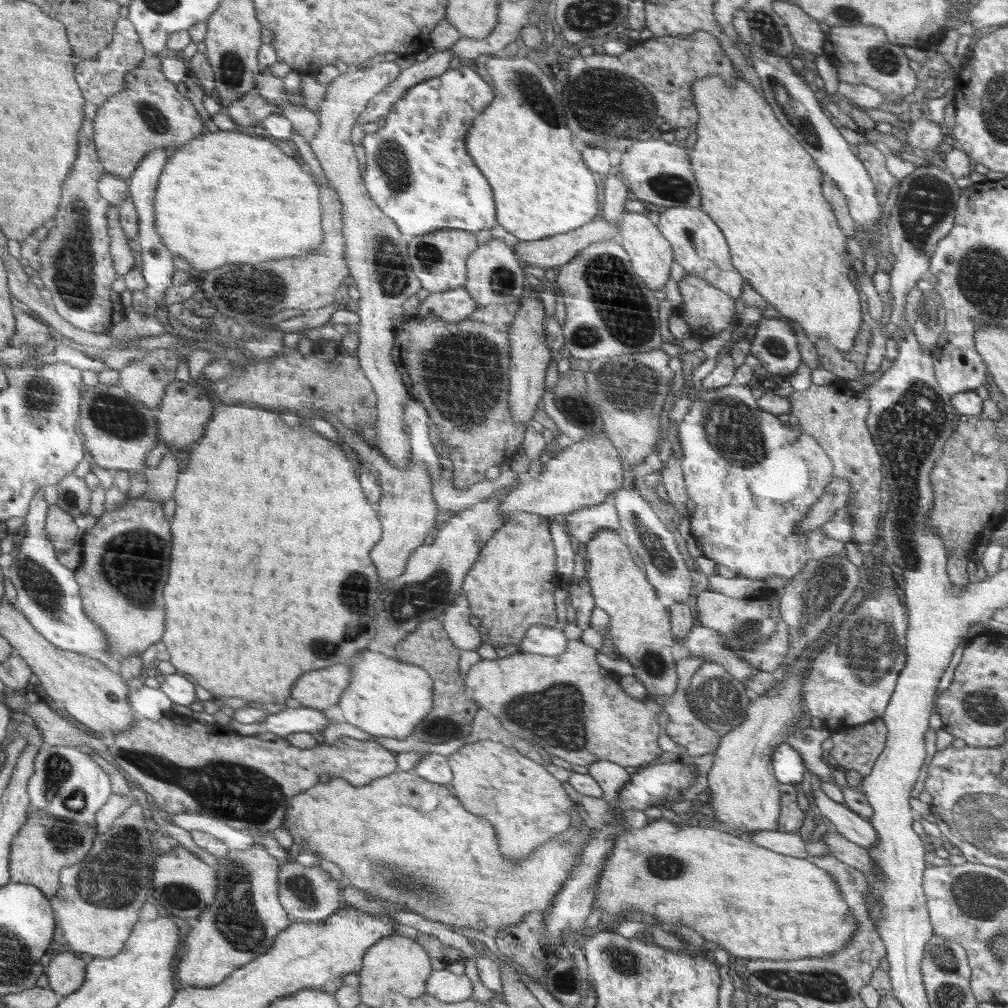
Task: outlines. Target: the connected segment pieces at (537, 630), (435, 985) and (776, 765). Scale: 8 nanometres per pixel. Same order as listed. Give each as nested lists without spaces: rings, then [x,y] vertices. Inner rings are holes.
[[[536,625],[526,632],[519,647],[524,653],[554,656],[566,650],[568,641],[562,628]]]
[[[440,966],[428,978],[426,994],[447,1002],[460,1002],[472,996],[472,982],[466,975],[456,976]]]
[[[786,742],[775,748],[772,766],[781,784],[800,783],[806,769],[803,757]]]

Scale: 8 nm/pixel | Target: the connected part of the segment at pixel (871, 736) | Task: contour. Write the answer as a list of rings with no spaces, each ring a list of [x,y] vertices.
[[[882,719],[835,732],[831,735],[834,743],[833,748],[829,750],[831,762],[839,769],[856,770],[863,777],[868,776],[887,744],[887,736],[887,725]]]

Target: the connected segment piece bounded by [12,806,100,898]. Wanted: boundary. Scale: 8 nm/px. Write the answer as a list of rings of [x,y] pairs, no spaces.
[[[28,808],[28,822],[24,832],[16,840],[16,848],[12,848],[12,878],[14,882],[28,882],[44,890],[48,897],[55,897],[63,888],[62,872],[66,867],[86,860],[98,838],[99,827],[82,828],[74,821],[56,817],[52,813]]]

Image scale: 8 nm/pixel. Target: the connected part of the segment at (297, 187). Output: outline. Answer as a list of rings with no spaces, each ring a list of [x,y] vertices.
[[[239,131],[205,132],[200,140],[192,140],[188,148],[182,148],[164,170],[160,196],[156,195],[157,229],[174,256],[189,261],[193,273],[218,270],[230,262],[256,264],[262,260],[304,256],[314,252],[320,242],[320,200],[318,184],[312,182],[294,158],[282,154],[282,150],[266,138],[249,136]]]

